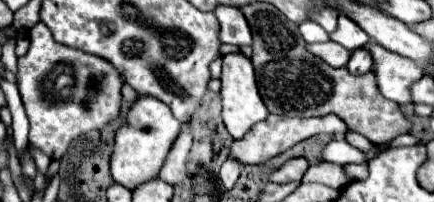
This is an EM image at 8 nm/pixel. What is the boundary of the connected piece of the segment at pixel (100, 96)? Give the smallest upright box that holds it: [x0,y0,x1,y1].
[17,22,123,160]

